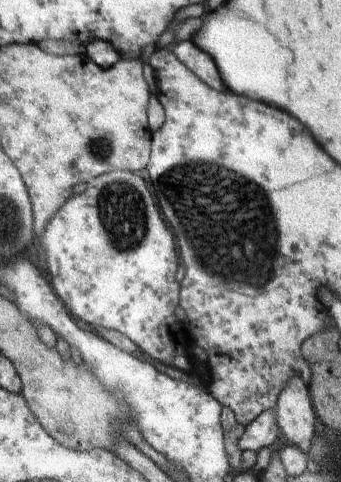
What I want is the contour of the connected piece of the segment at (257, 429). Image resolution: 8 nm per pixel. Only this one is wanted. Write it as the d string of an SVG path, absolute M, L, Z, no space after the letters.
M263 410L244 427L243 434L237 439L235 446L242 452L253 451L257 453L261 448L270 449L279 431L274 412Z

